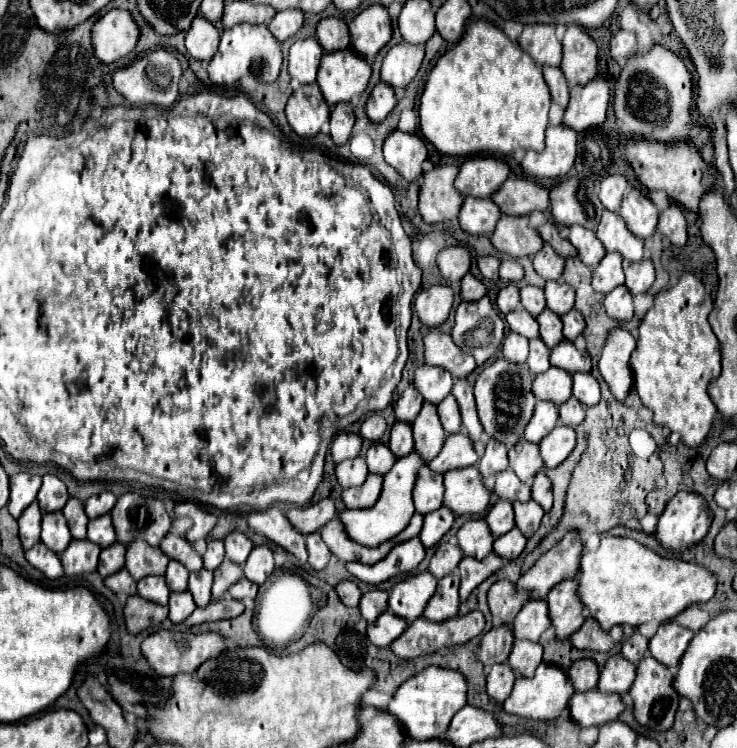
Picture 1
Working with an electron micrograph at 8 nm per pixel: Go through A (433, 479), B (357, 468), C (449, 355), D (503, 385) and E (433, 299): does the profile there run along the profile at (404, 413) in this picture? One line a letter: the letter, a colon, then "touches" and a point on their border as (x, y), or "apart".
A: apart
B: apart
C: apart
D: apart
E: apart

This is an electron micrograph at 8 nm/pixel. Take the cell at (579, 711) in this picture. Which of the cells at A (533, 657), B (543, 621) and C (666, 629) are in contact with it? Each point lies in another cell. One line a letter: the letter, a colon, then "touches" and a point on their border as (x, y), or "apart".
A: apart
B: apart
C: apart

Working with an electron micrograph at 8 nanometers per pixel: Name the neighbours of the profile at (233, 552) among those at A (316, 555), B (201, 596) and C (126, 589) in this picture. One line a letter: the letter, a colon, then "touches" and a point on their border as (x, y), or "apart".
A: apart
B: apart
C: apart

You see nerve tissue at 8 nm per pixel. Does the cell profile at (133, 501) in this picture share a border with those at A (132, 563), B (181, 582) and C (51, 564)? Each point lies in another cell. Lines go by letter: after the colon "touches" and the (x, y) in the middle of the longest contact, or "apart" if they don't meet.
A: touches (144, 541)
B: apart
C: apart

